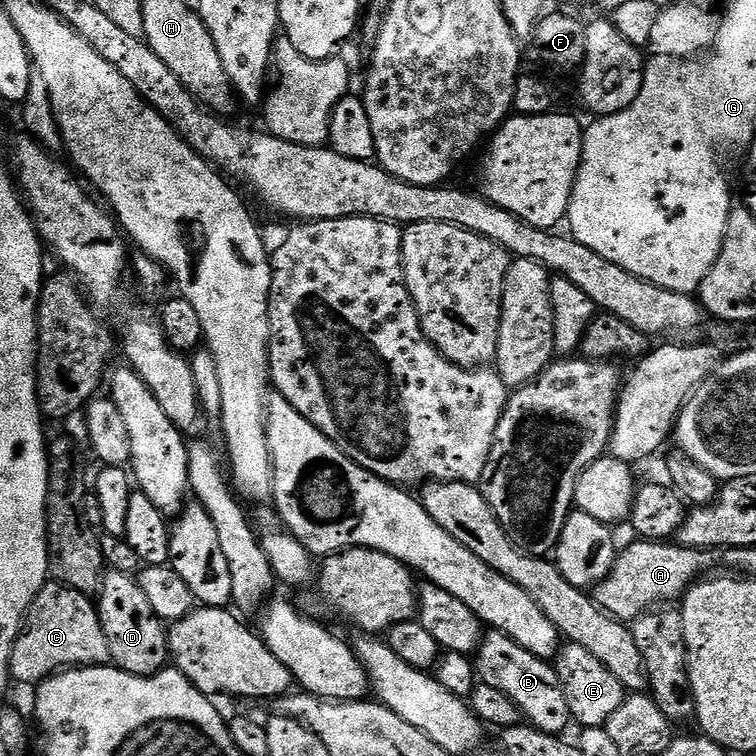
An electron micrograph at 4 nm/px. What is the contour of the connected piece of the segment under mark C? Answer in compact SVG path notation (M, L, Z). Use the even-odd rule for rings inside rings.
M55 582L45 583L34 598L24 618L24 627L14 642L10 658L10 676L20 684L39 686L57 672L77 666L108 666L112 664L110 646L102 630L100 614L85 593Z

